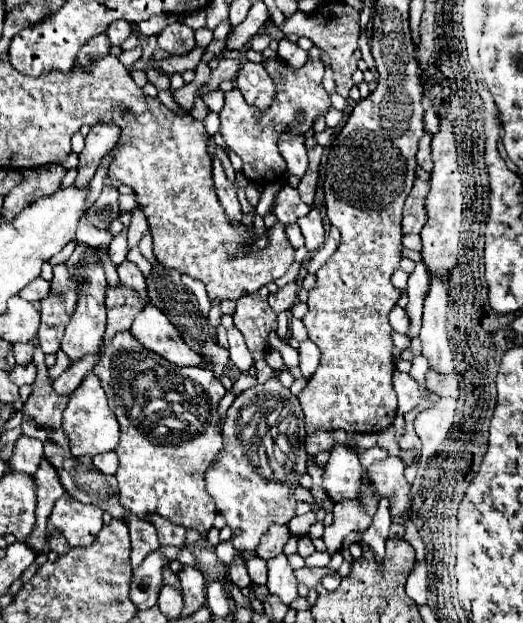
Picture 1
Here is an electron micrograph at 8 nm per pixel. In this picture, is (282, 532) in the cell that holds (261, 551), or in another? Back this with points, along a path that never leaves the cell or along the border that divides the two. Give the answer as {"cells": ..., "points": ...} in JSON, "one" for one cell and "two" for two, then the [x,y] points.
{"cells":"one","points":[[272,541]]}

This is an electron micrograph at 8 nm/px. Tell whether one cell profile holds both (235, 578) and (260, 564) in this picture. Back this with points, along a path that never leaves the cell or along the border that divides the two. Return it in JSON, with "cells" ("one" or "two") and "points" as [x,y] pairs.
{"cells":"two","points":[[245,561],[247,574],[250,576],[251,579],[251,585]]}

